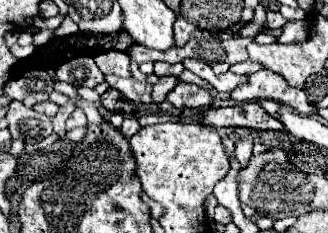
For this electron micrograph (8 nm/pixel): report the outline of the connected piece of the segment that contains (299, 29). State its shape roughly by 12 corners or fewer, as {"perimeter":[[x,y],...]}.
{"perimeter":[[309,21],[285,23],[277,43],[299,43],[309,35]]}

